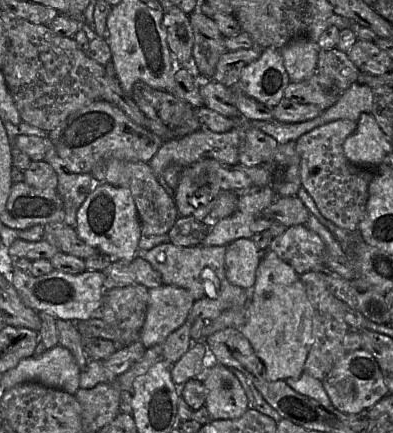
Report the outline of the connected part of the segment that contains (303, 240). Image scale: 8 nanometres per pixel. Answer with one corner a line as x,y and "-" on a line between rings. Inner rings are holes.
306,225
287,227
286,231
279,237
274,238
270,250
279,259
290,265
299,275
320,271
325,267
326,246
323,239

